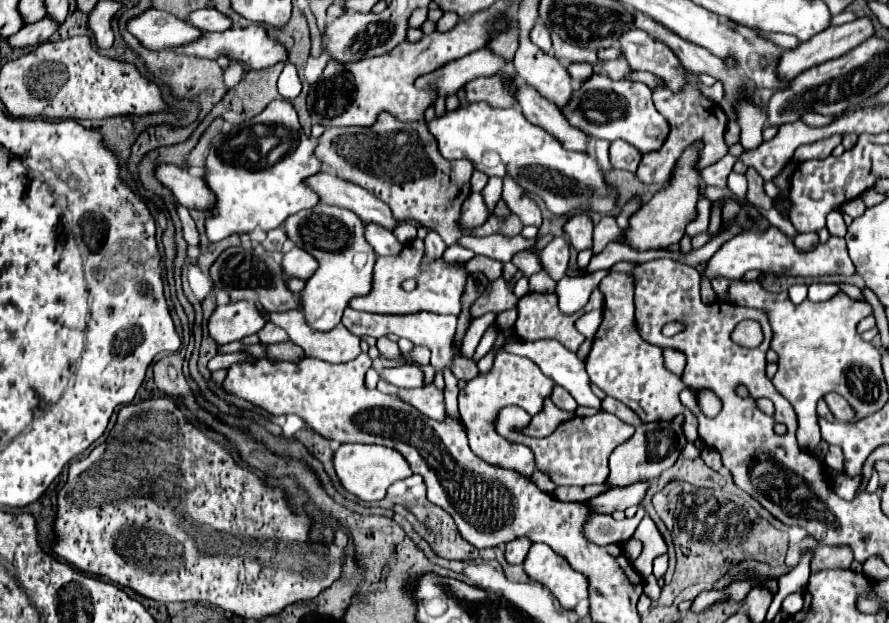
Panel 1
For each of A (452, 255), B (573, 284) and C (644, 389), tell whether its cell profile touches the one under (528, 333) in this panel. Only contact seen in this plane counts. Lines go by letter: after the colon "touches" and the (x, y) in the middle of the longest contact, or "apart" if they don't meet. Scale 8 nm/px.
A: apart
B: touches (574, 311)
C: touches (602, 296)

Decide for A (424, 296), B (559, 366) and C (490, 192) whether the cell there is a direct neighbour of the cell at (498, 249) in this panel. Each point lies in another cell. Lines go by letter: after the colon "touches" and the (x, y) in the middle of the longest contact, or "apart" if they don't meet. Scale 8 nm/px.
A: apart
B: apart
C: apart

